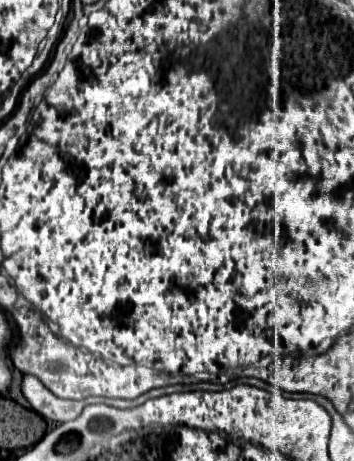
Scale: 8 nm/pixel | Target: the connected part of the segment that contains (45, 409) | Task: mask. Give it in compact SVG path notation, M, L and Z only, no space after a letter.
M30 374L22 378L22 394L40 416L54 422L74 420L82 412L82 408L88 406L86 400L62 400L54 396L52 392L46 390L46 386L36 376Z

